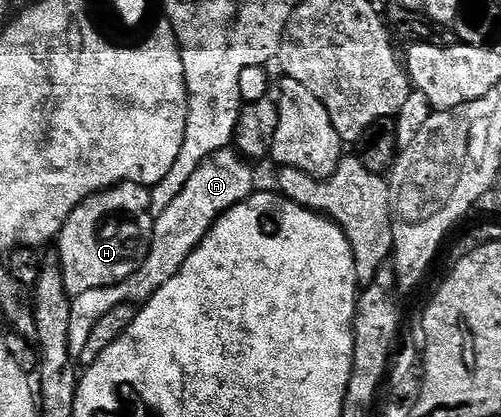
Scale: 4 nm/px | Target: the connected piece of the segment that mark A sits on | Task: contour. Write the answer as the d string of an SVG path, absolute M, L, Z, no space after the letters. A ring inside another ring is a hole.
M234 149L217 151L212 158L205 159L200 169L196 169L196 173L188 177L188 185L180 189L176 201L172 201L172 205L168 205L164 213L156 216L154 237L150 240L146 259L138 271L132 273L132 277L111 287L88 289L88 293L73 296L70 305L72 321L68 321L68 349L71 355L76 357L84 353L84 345L88 342L92 329L96 329L96 321L100 321L104 313L116 309L116 305L125 303L141 305L158 292L160 285L176 277L180 265L184 265L187 257L197 249L200 241L210 232L217 219L225 211L254 194L256 184L254 184L254 171L250 167L253 166Z

